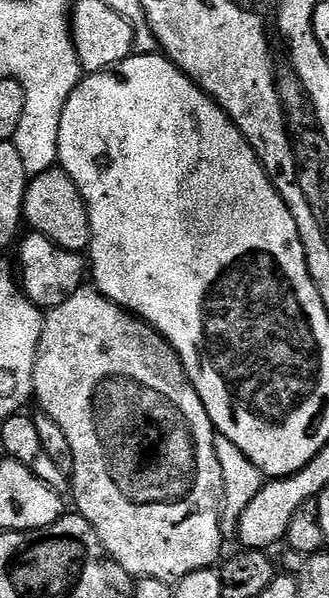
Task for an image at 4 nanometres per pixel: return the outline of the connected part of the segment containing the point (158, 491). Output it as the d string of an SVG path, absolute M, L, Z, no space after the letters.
M94 286L79 288L61 306L50 309L43 317L43 329L37 346L35 359L34 399L39 400L38 407L61 426L65 438L69 438L69 446L73 446L75 470L69 476L69 492L75 495L74 511L84 516L93 526L93 530L101 538L107 553L114 558L133 578L148 576L161 578L168 582L177 582L189 574L202 568L215 568L224 555L223 543L223 479L221 478L221 462L217 462L217 446L215 445L215 424L209 418L197 390L187 377L181 358L163 335L146 320L140 320L134 312L127 312L114 301L102 295Z

